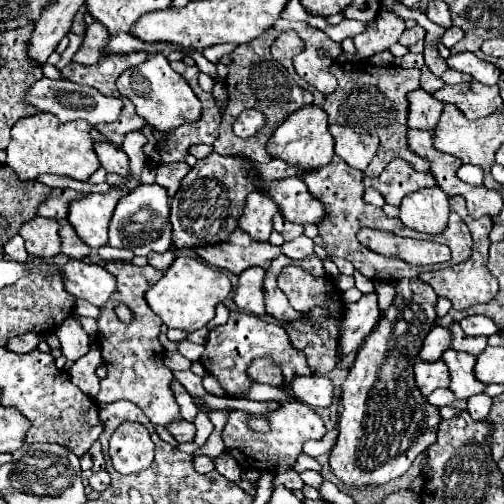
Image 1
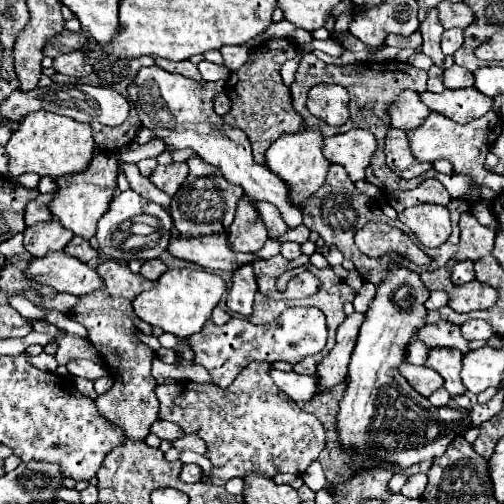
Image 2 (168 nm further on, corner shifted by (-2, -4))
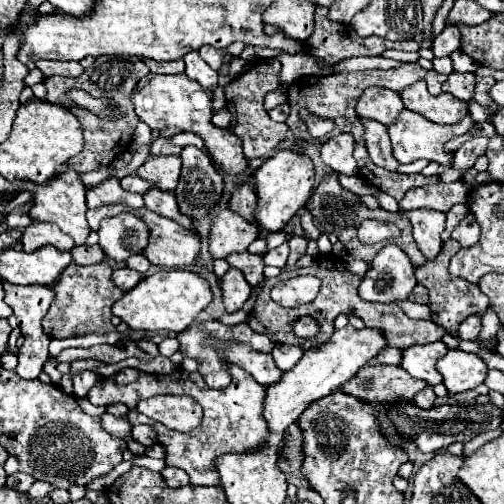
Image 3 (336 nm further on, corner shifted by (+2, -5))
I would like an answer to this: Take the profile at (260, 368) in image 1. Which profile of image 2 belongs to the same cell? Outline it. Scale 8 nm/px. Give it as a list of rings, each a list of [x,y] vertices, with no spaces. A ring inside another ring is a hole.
[[[252,362],[248,364],[238,378],[230,384],[230,388],[218,388],[214,384],[196,384],[196,382],[174,382],[174,384],[158,384],[156,396],[160,400],[160,420],[168,420],[178,424],[184,434],[196,434],[206,442],[206,456],[212,462],[212,472],[202,472],[202,480],[206,484],[224,486],[230,478],[244,476],[246,472],[258,472],[264,476],[276,474],[296,474],[302,476],[306,468],[318,458],[324,448],[324,428],[320,420],[308,412],[302,412],[294,400],[290,400],[284,392],[280,392],[270,374],[270,364]]]

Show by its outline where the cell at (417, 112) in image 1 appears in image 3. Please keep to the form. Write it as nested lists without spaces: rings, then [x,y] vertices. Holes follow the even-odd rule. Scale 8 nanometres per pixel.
[[[370,87],[370,89],[366,89],[366,93],[362,93],[362,97],[358,101],[360,117],[374,119],[386,127],[398,119],[400,111],[404,111],[402,97],[390,89]]]

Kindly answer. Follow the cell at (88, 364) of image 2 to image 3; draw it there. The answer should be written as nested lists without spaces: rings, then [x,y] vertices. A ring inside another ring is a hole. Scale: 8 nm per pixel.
[[[82,371],[82,373],[72,373],[72,381],[74,381],[74,395],[84,397],[88,395],[88,391],[98,383],[100,375],[96,371]]]

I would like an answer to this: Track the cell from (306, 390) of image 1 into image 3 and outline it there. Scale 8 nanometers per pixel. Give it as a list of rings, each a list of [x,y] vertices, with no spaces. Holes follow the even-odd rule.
[[[234,345],[234,349],[230,349],[230,361],[246,369],[258,383],[266,387],[282,379],[282,371],[276,367],[272,355],[254,353],[252,349],[246,349],[244,345]]]

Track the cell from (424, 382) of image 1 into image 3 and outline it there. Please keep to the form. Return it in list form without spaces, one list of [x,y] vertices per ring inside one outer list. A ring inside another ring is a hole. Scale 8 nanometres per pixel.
[[[364,365],[342,391],[370,403],[394,403],[400,397],[410,401],[424,387],[426,381],[410,377],[400,365]]]

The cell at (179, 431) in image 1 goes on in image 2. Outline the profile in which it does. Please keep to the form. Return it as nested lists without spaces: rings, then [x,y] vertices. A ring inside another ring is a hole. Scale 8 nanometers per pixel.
[[[156,420],[152,426],[150,426],[150,432],[156,434],[160,440],[176,440],[176,438],[182,438],[184,432],[178,424],[172,424],[172,422],[164,422],[164,420]]]

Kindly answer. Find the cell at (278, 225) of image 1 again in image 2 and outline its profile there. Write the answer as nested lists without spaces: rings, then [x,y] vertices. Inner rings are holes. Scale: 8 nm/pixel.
[[[264,200],[252,202],[252,204],[254,204],[254,208],[258,210],[258,214],[262,216],[262,222],[266,224],[270,238],[278,238],[278,236],[282,236],[282,234],[288,232],[288,226],[284,224],[282,214],[278,212],[278,208],[274,208],[274,204],[264,202]]]

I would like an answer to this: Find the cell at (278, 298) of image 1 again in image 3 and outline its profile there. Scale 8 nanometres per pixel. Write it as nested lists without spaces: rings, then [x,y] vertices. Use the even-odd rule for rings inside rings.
[[[234,253],[228,257],[230,267],[238,267],[246,281],[250,285],[258,285],[260,281],[264,281],[264,257],[262,255],[252,255],[252,253]]]

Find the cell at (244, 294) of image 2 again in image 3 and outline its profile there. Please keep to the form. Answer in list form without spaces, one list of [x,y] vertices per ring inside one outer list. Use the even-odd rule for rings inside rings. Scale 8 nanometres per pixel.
[[[230,267],[224,277],[220,277],[220,287],[222,287],[222,301],[228,313],[242,309],[252,291],[248,281],[242,277],[242,271],[234,267]]]

